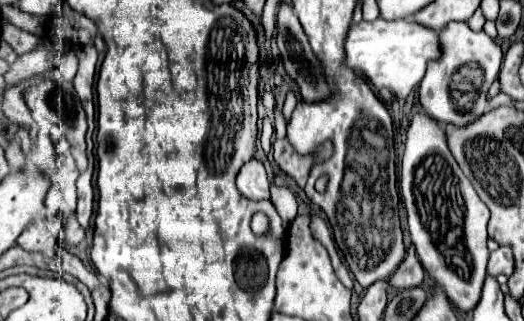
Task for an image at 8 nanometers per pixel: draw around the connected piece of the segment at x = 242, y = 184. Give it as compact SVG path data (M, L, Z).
M252 159L250 163L246 163L240 169L240 173L236 177L236 185L238 185L240 193L250 201L270 199L270 183L268 183L264 165L258 159Z

